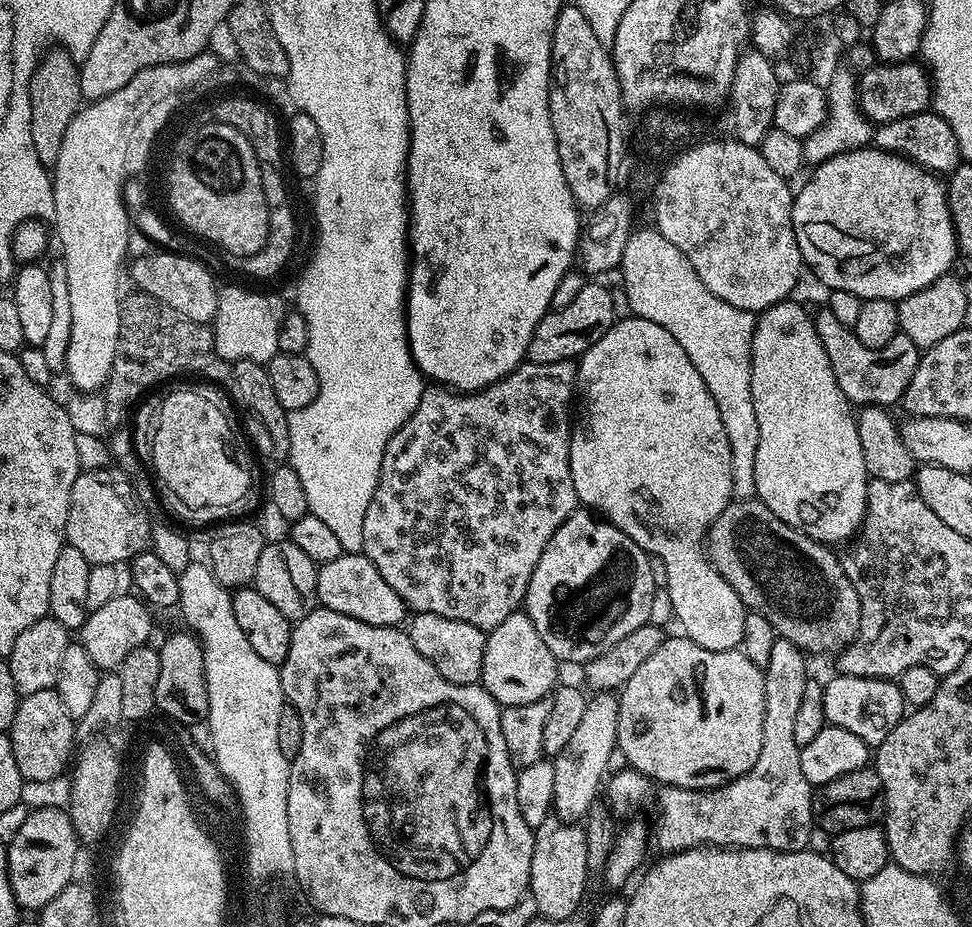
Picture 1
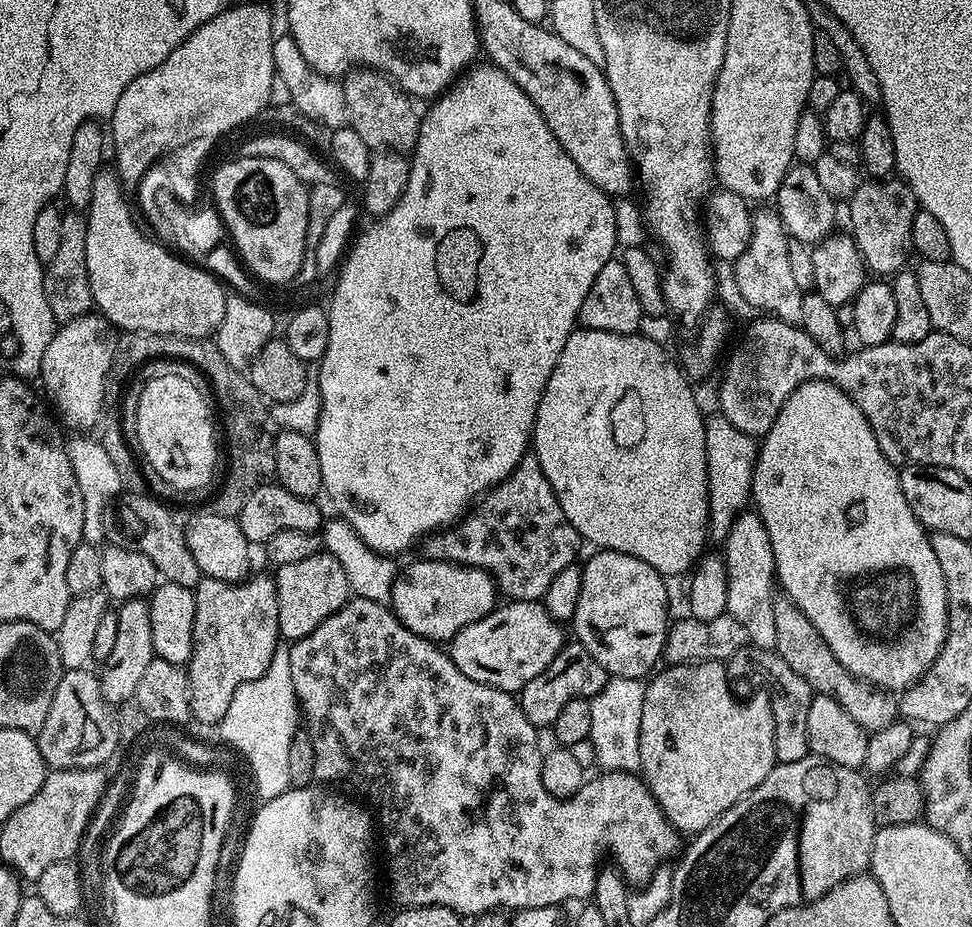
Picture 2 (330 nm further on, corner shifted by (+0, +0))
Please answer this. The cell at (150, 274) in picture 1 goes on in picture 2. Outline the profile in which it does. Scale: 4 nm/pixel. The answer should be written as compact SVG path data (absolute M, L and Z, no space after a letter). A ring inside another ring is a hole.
M101 170L94 178L94 198L86 210L86 270L95 311L105 316L117 330L192 336L194 339L211 337L220 327L222 314L226 314L228 296L225 285L211 272L169 250L159 239L144 236L123 194L120 178L115 171Z

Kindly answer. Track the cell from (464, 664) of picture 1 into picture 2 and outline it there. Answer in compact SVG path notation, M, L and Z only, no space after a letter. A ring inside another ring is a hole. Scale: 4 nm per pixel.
M534 600L504 602L486 614L486 618L462 626L446 651L466 678L516 694L530 682L530 678L538 678L564 648L566 637L560 628L563 628L561 621L554 619L543 603Z

